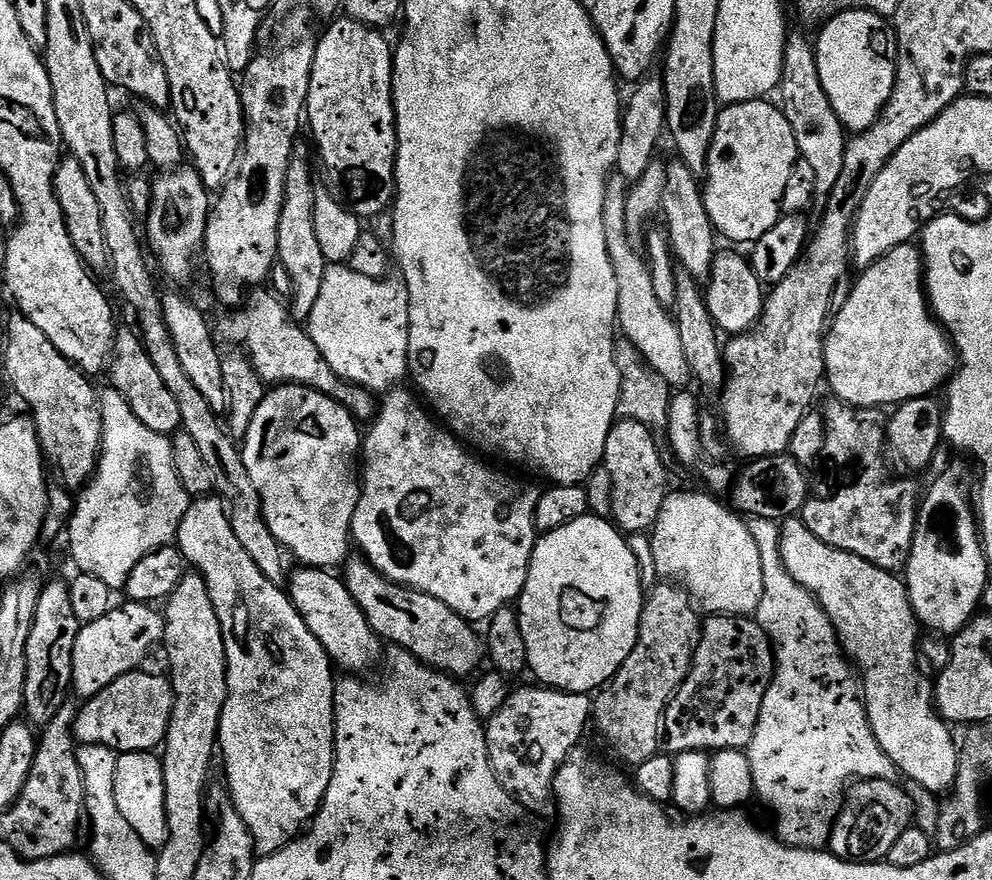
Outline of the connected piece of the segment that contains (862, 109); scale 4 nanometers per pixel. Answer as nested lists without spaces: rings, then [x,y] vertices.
[[[855,10],[856,12],[837,11],[823,25],[820,37],[815,37],[816,61],[818,74],[822,78],[822,90],[826,90],[826,98],[830,98],[830,106],[834,106],[834,114],[843,122],[849,133],[866,131],[882,114],[882,110],[890,102],[892,91],[896,85],[896,50],[898,41],[893,25],[877,12]]]

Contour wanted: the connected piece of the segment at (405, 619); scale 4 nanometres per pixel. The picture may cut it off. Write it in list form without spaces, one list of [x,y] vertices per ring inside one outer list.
[[[363,558],[349,559],[343,569],[342,579],[362,614],[366,614],[366,622],[370,622],[381,641],[388,643],[389,640],[396,644],[392,646],[418,657],[423,664],[445,676],[464,678],[460,676],[470,675],[479,666],[480,656],[482,660],[481,637],[479,640],[472,629],[475,627],[450,610],[446,602],[387,580]]]

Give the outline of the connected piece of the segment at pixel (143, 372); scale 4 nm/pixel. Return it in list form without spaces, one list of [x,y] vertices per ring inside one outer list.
[[[121,327],[112,341],[112,355],[106,364],[106,376],[109,376],[110,386],[134,410],[138,422],[149,430],[168,436],[181,431],[182,410],[178,410],[178,402],[174,402],[174,394],[166,390],[166,382],[158,375],[154,362],[150,362],[150,354],[144,348],[144,342],[135,331]]]

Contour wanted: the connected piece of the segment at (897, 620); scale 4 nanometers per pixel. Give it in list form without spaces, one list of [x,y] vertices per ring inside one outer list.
[[[789,518],[780,524],[780,557],[794,580],[824,607],[840,636],[840,647],[858,669],[862,677],[864,709],[874,730],[874,738],[878,738],[878,746],[882,746],[899,771],[901,768],[909,776],[907,779],[911,783],[937,794],[947,793],[956,783],[960,752],[957,741],[956,744],[952,741],[953,729],[936,711],[933,681],[925,675],[918,663],[918,625],[903,579],[866,562],[866,558],[858,558],[822,542],[810,534],[800,518]]]

